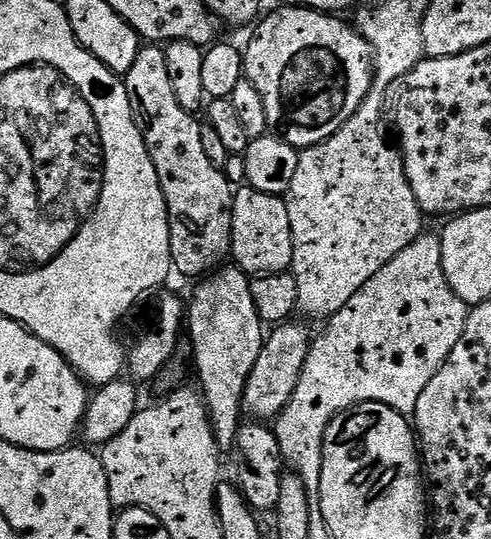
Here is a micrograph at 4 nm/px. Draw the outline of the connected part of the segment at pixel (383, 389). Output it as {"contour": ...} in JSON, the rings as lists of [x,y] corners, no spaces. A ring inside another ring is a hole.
{"contour":[[[423,233],[413,243],[400,252],[376,277],[340,309],[340,313],[331,315],[322,336],[315,338],[310,352],[304,361],[296,393],[288,405],[278,415],[272,430],[282,450],[282,458],[294,467],[322,466],[322,450],[326,440],[326,431],[330,422],[342,411],[352,407],[361,407],[364,403],[383,403],[385,407],[396,409],[401,415],[413,416],[420,401],[420,393],[428,389],[428,381],[448,361],[452,349],[464,333],[468,308],[444,277],[442,264],[442,241],[437,234]]]}

